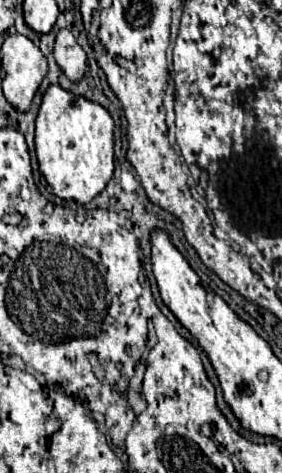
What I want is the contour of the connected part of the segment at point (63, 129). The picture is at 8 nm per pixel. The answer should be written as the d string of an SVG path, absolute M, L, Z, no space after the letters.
M51 85L47 89L39 107L37 121L35 121L35 147L37 147L39 171L47 179L49 191L55 197L85 205L105 189L105 185L113 177L113 127L115 125L109 111L101 107L99 103L67 93L59 85Z

